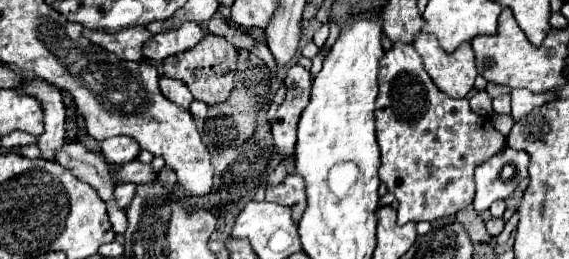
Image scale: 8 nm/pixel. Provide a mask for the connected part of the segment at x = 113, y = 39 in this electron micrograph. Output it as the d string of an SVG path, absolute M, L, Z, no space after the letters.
M130 26L130 28L114 32L114 34L84 28L84 36L90 42L114 52L122 60L138 62L138 60L142 60L142 46L150 38L150 32L144 26Z

